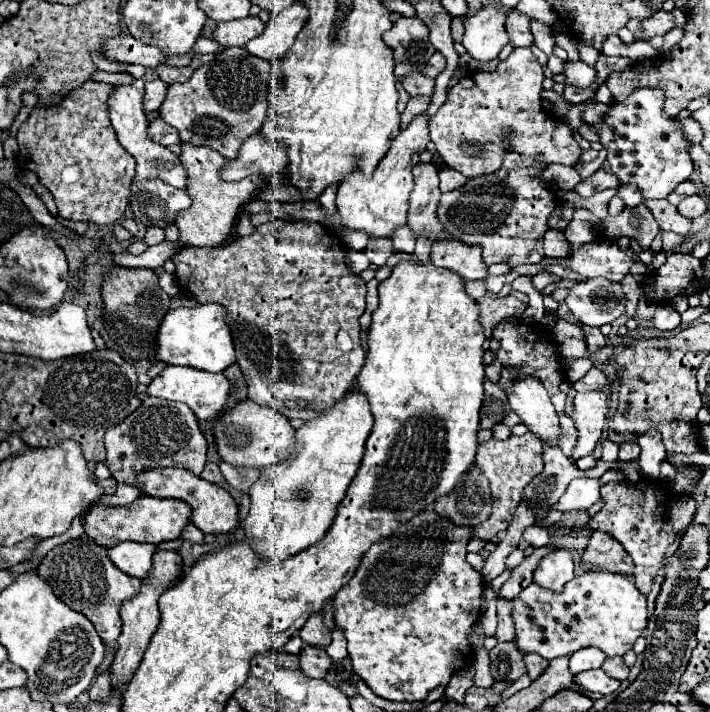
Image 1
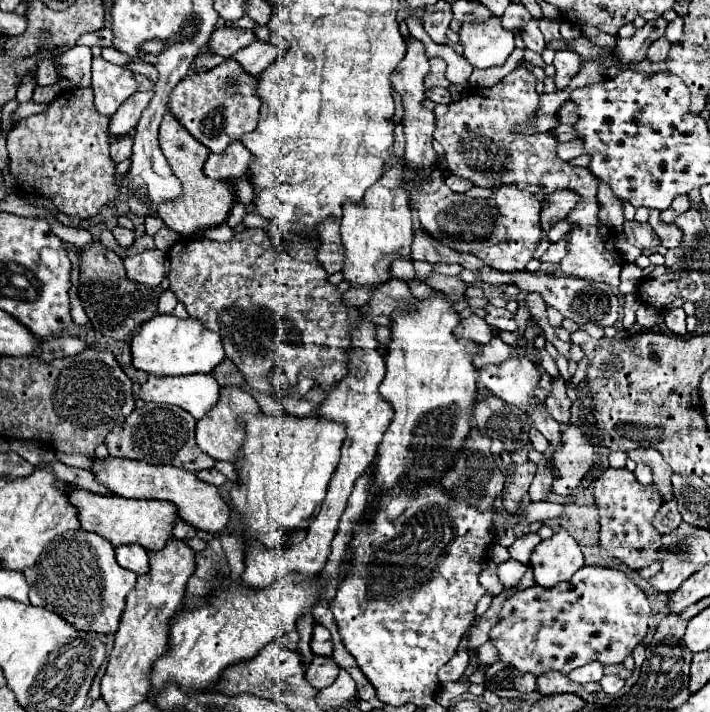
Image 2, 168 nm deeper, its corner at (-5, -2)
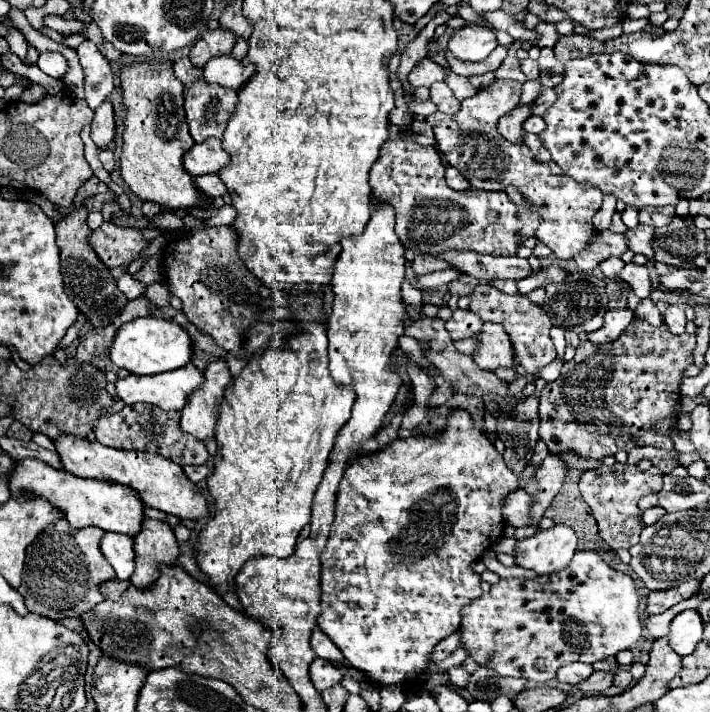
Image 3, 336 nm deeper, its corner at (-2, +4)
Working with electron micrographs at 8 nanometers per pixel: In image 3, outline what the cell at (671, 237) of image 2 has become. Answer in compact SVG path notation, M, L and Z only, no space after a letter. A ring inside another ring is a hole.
M637 225L635 229L629 229L627 233L629 239L629 249L635 253L647 255L647 259L653 259L653 239L655 239L655 229L647 225Z

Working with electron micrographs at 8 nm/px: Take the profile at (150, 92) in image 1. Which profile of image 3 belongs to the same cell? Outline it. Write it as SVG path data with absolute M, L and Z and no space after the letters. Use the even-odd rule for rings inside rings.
M109 101L101 103L95 109L95 117L91 123L91 139L97 147L105 149L115 137L115 109Z

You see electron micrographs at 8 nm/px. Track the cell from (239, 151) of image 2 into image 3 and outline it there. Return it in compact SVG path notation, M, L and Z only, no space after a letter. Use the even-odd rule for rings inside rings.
M211 137L201 145L193 145L193 149L185 153L185 169L193 177L219 173L223 167L227 167L227 163L229 163L229 155L221 149L221 139L217 137Z

